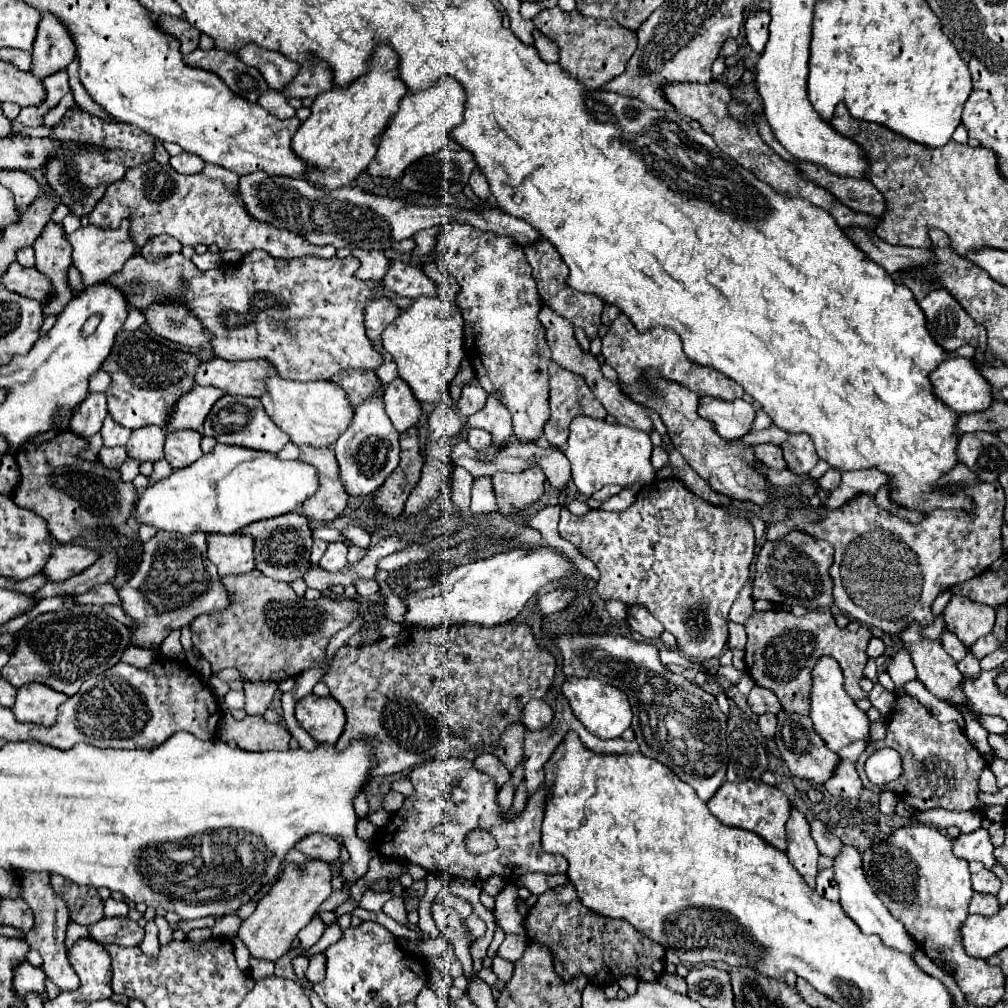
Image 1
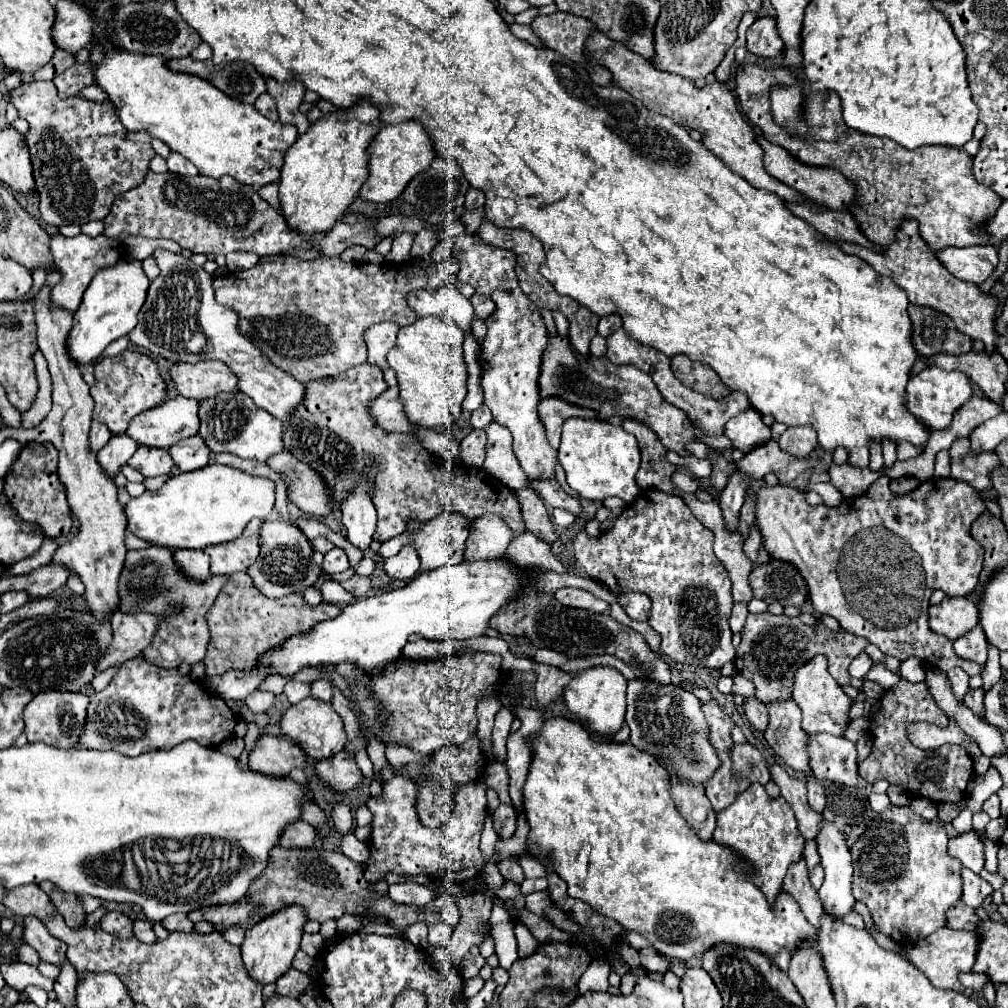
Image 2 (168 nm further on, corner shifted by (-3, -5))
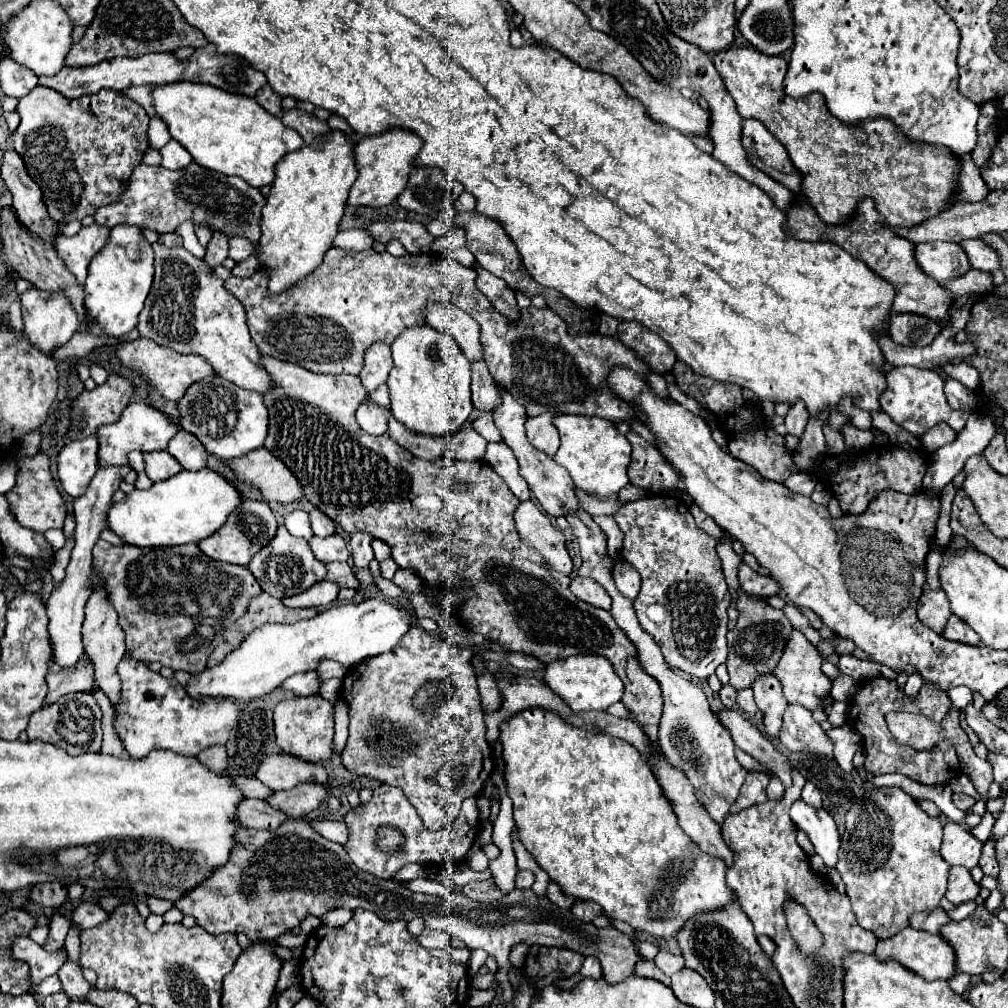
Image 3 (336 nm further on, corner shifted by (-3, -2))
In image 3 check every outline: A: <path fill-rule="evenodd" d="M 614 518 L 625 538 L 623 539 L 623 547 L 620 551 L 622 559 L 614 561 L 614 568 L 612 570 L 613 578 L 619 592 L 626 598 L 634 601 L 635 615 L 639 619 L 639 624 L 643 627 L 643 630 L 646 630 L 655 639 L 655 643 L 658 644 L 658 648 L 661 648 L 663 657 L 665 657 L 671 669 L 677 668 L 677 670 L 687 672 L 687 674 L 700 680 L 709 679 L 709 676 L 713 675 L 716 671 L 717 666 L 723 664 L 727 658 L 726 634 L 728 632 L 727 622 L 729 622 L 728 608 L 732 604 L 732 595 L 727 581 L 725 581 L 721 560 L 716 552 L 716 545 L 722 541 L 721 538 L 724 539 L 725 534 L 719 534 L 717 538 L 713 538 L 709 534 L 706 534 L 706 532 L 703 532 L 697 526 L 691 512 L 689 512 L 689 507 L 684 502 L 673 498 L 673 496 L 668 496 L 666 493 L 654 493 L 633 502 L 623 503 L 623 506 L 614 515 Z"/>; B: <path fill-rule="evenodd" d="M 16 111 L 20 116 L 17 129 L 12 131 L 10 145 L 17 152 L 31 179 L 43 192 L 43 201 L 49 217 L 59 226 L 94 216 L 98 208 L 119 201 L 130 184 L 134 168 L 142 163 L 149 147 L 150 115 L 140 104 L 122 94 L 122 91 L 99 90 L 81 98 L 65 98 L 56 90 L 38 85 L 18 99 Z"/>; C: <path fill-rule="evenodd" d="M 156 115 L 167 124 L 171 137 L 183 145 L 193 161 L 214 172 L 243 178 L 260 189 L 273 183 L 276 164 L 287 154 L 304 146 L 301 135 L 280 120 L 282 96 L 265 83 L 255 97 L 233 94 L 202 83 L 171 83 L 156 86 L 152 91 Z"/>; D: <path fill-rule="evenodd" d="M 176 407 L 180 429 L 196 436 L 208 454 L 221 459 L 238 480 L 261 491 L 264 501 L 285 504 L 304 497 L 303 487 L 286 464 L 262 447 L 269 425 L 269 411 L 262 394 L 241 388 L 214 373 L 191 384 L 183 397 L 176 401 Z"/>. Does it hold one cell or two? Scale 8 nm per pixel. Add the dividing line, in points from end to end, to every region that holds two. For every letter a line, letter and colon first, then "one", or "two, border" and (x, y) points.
A: two, border (622, 559), (640, 577), (640, 588), (634, 601)
B: one
C: two, border (255, 97), (254, 99), (260, 105), (278, 116)
D: two, border (261, 447), (255, 447), (239, 457), (222, 460)

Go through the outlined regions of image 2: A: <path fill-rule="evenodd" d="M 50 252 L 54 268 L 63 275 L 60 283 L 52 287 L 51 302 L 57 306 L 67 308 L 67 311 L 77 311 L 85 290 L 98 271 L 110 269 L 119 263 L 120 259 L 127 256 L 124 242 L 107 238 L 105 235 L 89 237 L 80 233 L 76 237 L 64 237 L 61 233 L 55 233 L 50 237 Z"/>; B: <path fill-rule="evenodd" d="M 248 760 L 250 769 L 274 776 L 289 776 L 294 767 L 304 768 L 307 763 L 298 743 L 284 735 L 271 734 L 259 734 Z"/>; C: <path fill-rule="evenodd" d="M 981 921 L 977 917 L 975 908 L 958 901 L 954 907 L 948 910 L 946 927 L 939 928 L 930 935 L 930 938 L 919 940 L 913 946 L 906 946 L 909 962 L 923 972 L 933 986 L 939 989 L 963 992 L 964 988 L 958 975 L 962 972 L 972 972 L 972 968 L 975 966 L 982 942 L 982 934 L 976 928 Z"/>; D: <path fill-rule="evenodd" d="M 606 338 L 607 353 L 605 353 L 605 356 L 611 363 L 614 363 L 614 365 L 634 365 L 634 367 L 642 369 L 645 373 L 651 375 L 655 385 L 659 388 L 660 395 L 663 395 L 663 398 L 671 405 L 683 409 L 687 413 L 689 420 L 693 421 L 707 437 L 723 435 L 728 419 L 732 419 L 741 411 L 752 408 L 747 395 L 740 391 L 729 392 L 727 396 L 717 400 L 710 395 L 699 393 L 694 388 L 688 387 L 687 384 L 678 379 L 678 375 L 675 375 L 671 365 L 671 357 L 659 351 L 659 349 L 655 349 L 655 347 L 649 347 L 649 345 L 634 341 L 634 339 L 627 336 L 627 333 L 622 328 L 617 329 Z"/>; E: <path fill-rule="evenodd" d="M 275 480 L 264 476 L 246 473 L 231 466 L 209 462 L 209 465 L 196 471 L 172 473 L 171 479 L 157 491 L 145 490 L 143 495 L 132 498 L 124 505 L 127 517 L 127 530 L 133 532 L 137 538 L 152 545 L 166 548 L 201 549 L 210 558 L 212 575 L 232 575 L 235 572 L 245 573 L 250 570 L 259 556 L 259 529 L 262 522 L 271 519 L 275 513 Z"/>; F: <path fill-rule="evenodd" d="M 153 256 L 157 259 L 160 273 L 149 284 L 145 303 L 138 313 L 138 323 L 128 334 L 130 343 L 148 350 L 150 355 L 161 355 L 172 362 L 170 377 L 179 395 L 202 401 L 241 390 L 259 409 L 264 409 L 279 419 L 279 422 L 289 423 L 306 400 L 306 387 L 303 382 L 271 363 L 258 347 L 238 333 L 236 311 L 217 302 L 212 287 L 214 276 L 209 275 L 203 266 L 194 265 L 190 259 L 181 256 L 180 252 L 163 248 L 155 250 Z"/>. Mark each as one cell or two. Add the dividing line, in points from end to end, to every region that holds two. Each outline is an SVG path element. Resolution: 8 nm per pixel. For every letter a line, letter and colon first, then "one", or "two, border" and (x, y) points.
A: one
B: one
C: two, border (947, 926), (961, 929), (975, 930)
D: one
E: two, border (261, 522), (255, 517), (236, 538), (227, 542), (210, 545), (203, 549)
F: two, border (172, 364), (177, 361), (194, 363), (205, 359), (221, 360), (238, 377), (239, 389)

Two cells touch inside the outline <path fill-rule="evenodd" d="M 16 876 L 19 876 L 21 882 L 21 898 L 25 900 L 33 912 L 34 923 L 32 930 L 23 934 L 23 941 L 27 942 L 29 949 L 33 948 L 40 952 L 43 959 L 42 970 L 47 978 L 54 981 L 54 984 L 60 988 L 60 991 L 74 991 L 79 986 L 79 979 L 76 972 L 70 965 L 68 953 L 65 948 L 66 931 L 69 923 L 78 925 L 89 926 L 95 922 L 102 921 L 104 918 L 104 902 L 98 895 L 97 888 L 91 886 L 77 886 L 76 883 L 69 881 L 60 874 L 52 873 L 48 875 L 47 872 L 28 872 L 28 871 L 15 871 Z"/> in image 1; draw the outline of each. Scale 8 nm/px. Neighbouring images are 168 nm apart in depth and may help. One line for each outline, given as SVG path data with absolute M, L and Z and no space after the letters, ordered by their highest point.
M15 871L21 882L21 898L25 900L33 912L34 923L32 930L23 934L23 941L27 942L29 949L40 952L43 959L42 970L47 978L54 981L60 991L74 991L79 986L76 972L70 965L68 953L65 948L66 931L70 920L70 912L60 896L50 885L47 872Z
M60 874L49 875L50 885L57 896L60 896L70 912L71 923L89 926L104 918L104 902L98 895L97 888L77 886Z

